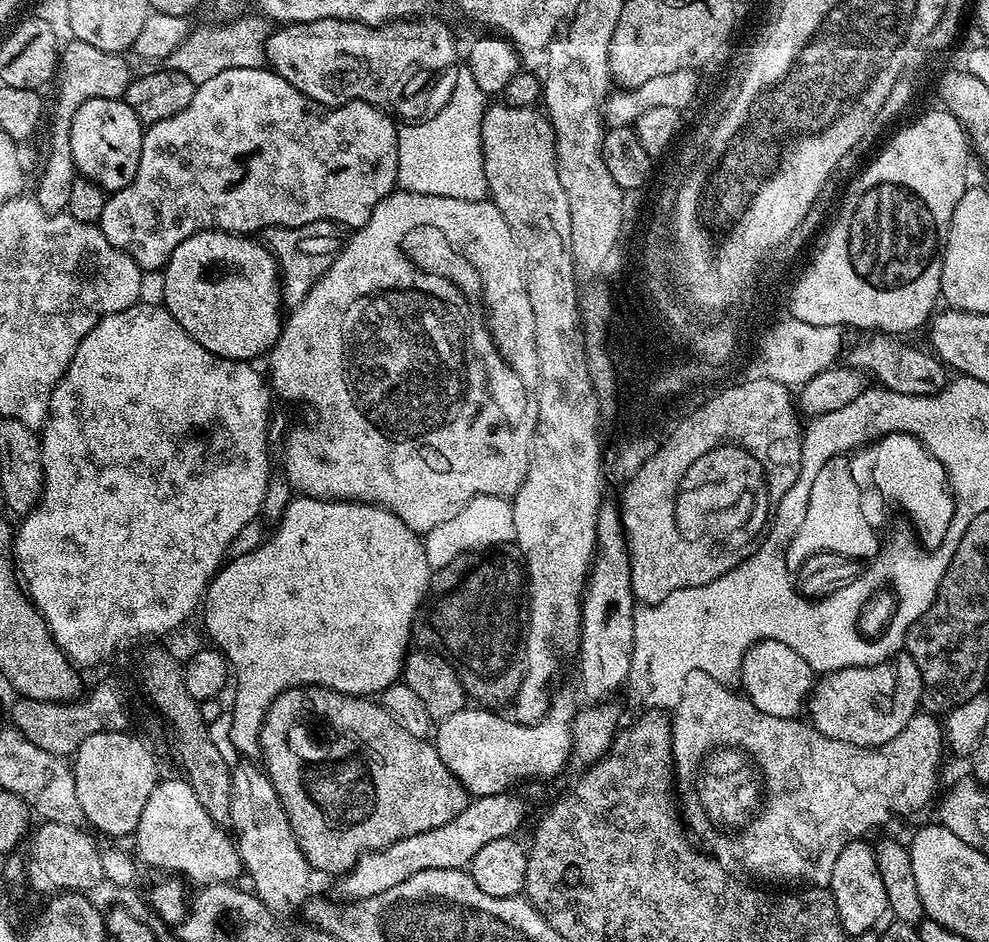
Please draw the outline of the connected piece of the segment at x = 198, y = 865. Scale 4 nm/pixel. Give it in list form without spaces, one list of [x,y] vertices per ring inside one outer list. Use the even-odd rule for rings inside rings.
[[[164,778],[156,785],[154,794],[150,794],[150,798],[146,802],[146,810],[142,810],[142,818],[134,833],[134,841],[136,840],[134,852],[140,860],[144,859],[150,867],[161,868],[164,871],[161,873],[175,874],[188,882],[193,880],[196,886],[236,882],[239,881],[239,876],[242,876],[240,851],[236,848],[235,839],[227,831],[225,831],[226,833],[224,831],[225,829],[216,824],[214,818],[202,808],[202,802],[198,802],[194,790],[188,785],[187,780]]]

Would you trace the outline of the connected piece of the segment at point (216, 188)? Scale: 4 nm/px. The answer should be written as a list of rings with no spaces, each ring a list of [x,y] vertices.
[[[267,66],[252,69],[225,70],[214,78],[207,79],[196,86],[194,98],[190,98],[190,106],[186,110],[178,110],[174,118],[166,118],[157,124],[149,124],[144,129],[142,138],[142,158],[138,158],[138,174],[134,174],[134,182],[122,190],[108,196],[106,206],[102,210],[100,229],[106,234],[106,242],[120,252],[125,252],[145,273],[159,273],[167,264],[170,254],[174,254],[179,244],[186,242],[190,234],[221,228],[224,232],[239,232],[241,234],[256,234],[256,231],[269,228],[301,228],[310,222],[330,220],[333,224],[343,226],[348,230],[355,230],[365,224],[374,214],[374,206],[382,202],[397,187],[398,174],[398,124],[392,121],[387,111],[375,108],[361,100],[349,104],[340,104],[337,108],[329,108],[327,104],[319,104],[308,100],[306,94],[294,90],[286,78]]]

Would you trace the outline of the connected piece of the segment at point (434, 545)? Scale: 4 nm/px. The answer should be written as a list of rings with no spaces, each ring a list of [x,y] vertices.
[[[476,496],[466,506],[462,506],[462,510],[458,510],[450,522],[434,526],[434,530],[423,537],[423,542],[428,565],[435,570],[470,552],[511,545],[515,538],[511,503],[503,496]]]

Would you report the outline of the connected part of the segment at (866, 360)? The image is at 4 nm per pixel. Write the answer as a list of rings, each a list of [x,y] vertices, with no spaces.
[[[872,334],[869,340],[856,344],[849,354],[847,363],[851,367],[868,373],[877,385],[907,396],[933,396],[947,386],[950,379],[949,369],[929,351],[922,352],[910,344],[903,344],[903,339],[892,334]]]

